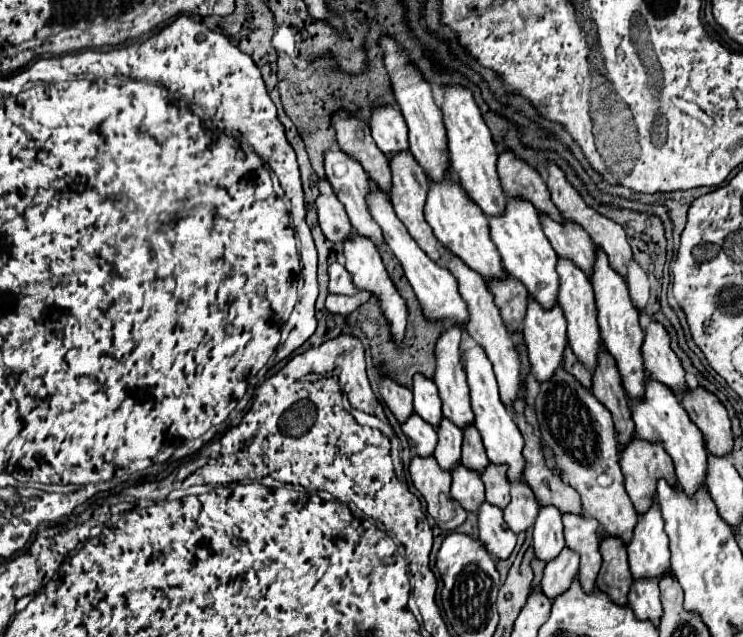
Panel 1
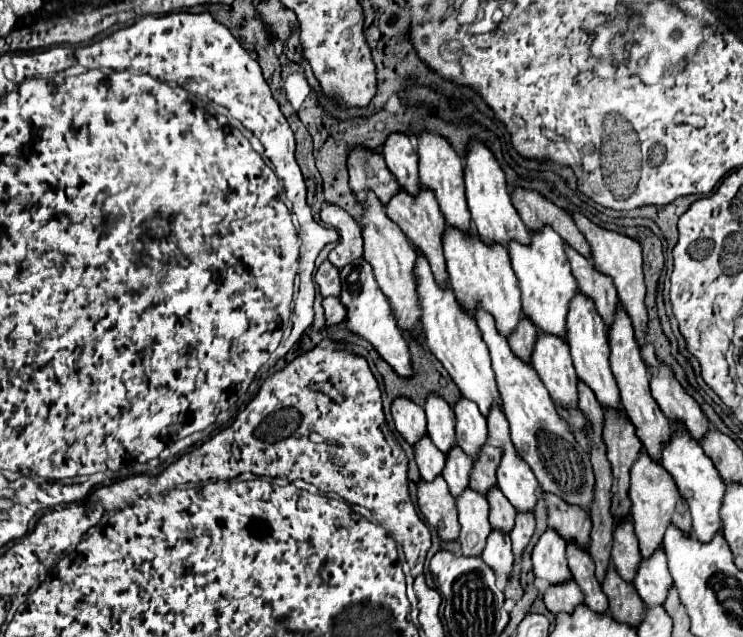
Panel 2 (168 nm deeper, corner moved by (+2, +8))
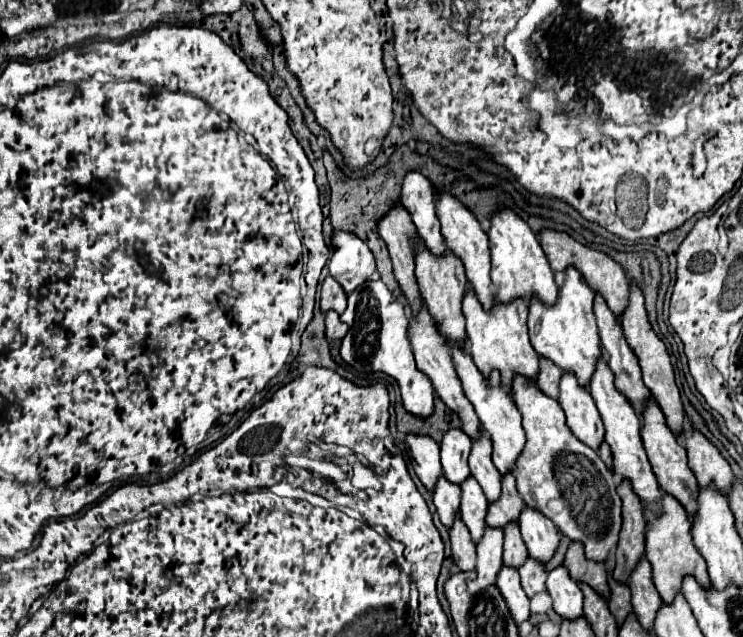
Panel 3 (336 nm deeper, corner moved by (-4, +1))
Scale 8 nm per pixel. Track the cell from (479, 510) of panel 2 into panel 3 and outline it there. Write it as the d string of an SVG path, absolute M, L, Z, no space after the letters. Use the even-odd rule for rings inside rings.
M487 527L483 541L477 545L477 579L471 583L471 593L479 595L487 587L497 583L497 575L503 567L503 533Z

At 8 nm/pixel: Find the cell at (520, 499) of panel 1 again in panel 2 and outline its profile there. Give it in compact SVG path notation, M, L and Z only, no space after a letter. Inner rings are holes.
M517 512L515 516L515 526L511 530L511 542L513 542L513 554L515 558L521 558L525 546L529 544L529 538L533 536L535 530L535 518L533 512Z

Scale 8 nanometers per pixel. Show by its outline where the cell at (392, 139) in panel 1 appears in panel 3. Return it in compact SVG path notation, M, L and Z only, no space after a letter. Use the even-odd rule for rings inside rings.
M411 171L405 175L403 181L403 193L401 193L401 205L409 211L411 221L417 227L417 233L423 241L423 245L433 255L443 255L447 251L441 225L435 213L435 191L427 177L423 177L417 171Z

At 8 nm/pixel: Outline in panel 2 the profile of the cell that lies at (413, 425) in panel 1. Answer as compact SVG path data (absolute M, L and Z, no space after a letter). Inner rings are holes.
M427 434L415 442L413 450L415 450L415 460L417 460L423 480L431 480L437 474L441 474L443 464L445 464L445 454L441 450L437 450L437 446L433 446L433 442L427 438Z

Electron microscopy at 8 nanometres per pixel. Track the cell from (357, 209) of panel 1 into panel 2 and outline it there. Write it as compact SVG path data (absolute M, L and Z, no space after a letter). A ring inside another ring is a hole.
M367 190L365 202L363 202L363 214L359 220L361 236L365 242L363 258L373 266L375 278L379 282L379 288L389 298L393 306L393 314L397 316L397 326L405 332L411 332L413 336L421 334L421 308L417 306L417 294L415 294L415 278L413 278L413 264L415 264L415 248L409 244L407 236L401 232L395 222L389 220L389 216L383 210L385 206L379 202L379 198Z

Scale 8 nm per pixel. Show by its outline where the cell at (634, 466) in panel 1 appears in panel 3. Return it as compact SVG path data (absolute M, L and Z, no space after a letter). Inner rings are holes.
M665 493L665 497L663 497L663 515L657 517L657 519L647 521L647 535L645 537L647 537L645 557L653 567L653 581L655 581L655 587L659 591L663 603L671 605L675 595L681 593L681 583L683 583L683 577L687 577L687 575L695 577L695 581L699 581L699 585L703 585L703 589L711 589L711 581L707 577L705 561L699 555L699 551L695 549L693 539L691 539L689 517L681 509L681 503L677 499L673 499L671 495Z

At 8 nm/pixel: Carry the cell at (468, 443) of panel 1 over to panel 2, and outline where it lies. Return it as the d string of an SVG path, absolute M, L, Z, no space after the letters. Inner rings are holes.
M483 444L481 446L479 456L473 462L471 476L469 476L469 486L473 486L473 490L485 494L489 490L489 486L497 484L497 478L495 478L497 458L501 458L501 450L499 448L495 448L491 444Z

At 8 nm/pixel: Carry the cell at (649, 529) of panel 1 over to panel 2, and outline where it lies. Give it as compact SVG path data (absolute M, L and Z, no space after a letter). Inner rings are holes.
M659 546L649 558L641 558L633 586L645 604L665 604L667 588L673 584L671 574L667 570L667 558L663 546Z

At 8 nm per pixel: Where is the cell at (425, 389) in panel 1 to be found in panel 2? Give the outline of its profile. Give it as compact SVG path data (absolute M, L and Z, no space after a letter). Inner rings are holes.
M429 392L423 408L427 414L429 438L439 450L443 450L443 454L447 454L449 446L455 444L455 422L451 406L437 392Z

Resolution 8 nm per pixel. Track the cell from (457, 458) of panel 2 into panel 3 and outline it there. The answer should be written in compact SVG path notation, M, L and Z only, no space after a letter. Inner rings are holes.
M469 477L469 479L461 485L461 493L463 493L463 497L461 497L461 501L463 501L461 515L463 515L463 517L461 517L461 519L463 519L463 523L467 525L467 529L471 531L473 541L479 543L481 537L483 537L483 533L485 533L485 527L487 527L485 515L487 515L489 503L487 503L487 499L483 497L483 491L479 489L479 483L477 483L473 477Z

